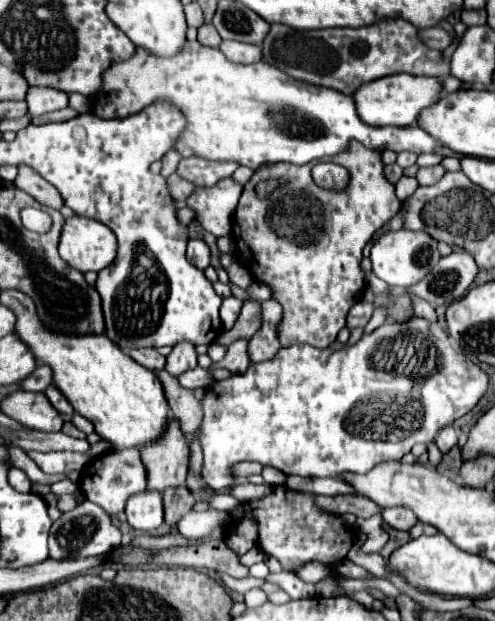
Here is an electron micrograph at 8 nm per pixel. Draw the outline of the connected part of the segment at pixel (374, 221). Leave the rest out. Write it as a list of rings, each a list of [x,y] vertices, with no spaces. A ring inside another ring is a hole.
[[[353,144],[353,152],[349,152],[349,156],[331,156],[329,160],[345,166],[351,174],[349,186],[343,192],[323,190],[315,186],[315,182],[311,180],[311,162],[305,166],[277,162],[255,170],[255,174],[243,188],[233,218],[237,262],[245,266],[255,276],[255,280],[267,284],[273,290],[273,298],[279,300],[283,306],[283,322],[279,326],[279,340],[283,346],[307,342],[315,348],[327,348],[337,338],[339,330],[347,326],[345,320],[351,306],[363,298],[361,292],[365,290],[365,274],[359,266],[363,248],[371,240],[371,236],[401,208],[401,200],[395,196],[393,184],[387,182],[383,176],[383,164],[377,152],[369,152],[369,148]],[[269,178],[287,178],[289,184],[273,192],[267,200],[259,200],[255,196],[255,186],[257,182]]]

